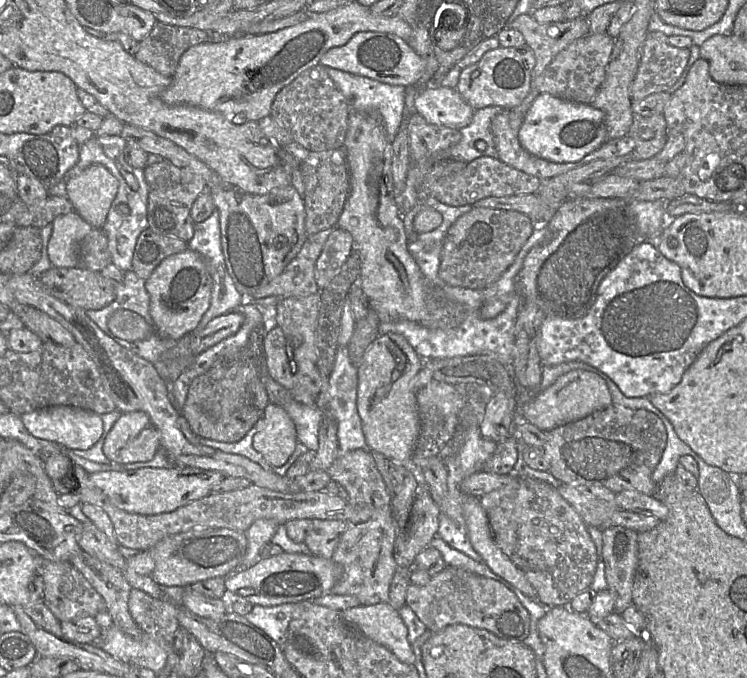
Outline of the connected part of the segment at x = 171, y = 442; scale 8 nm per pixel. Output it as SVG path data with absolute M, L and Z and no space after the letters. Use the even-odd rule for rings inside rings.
M29 273L10 275L8 276L8 286L14 294L16 300L24 305L36 308L65 327L74 337L75 341L80 344L94 361L100 373L104 389L114 402L116 409L121 413L142 411L145 412L153 425L160 433L160 445L171 457L180 456L183 454L196 456L211 456L216 452L216 449L202 445L199 442L201 437L194 434L186 419L177 410L169 397L168 384L163 380L155 367L147 360L137 356L132 351L122 347L116 343L111 337L107 336L87 315L85 310L70 306L59 299L52 296L41 284L38 277L34 277Z

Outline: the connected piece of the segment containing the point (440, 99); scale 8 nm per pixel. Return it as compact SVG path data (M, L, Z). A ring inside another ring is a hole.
M429 85L414 100L414 110L427 122L460 130L472 121L475 109L456 89Z

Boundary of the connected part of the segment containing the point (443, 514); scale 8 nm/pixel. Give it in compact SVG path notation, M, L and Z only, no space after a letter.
M448 490L446 499L440 506L437 536L452 548L464 553L477 562L481 562L481 556L470 543L460 501L461 498L450 496Z

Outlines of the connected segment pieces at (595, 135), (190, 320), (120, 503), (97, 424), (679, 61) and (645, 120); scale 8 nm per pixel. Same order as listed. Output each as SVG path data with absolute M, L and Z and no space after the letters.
M541 93L527 111L518 139L531 155L554 162L578 162L607 141L605 114L591 105L575 103Z
M189 249L165 258L145 280L150 296L150 315L157 333L179 340L193 332L210 305L211 276L203 257Z
M186 465L170 468L141 468L130 471L103 471L89 474L98 487L119 509L141 515L156 515L174 511L188 503L206 497L214 485L224 479L218 471Z
M70 406L39 409L20 417L25 428L35 438L52 441L69 449L90 449L98 442L103 432L103 422L100 415Z
M648 32L636 76L630 86L631 101L668 91L683 73L690 49L669 44L662 32Z
M663 114L636 116L627 135L635 142L633 161L655 157L667 141L667 124Z

